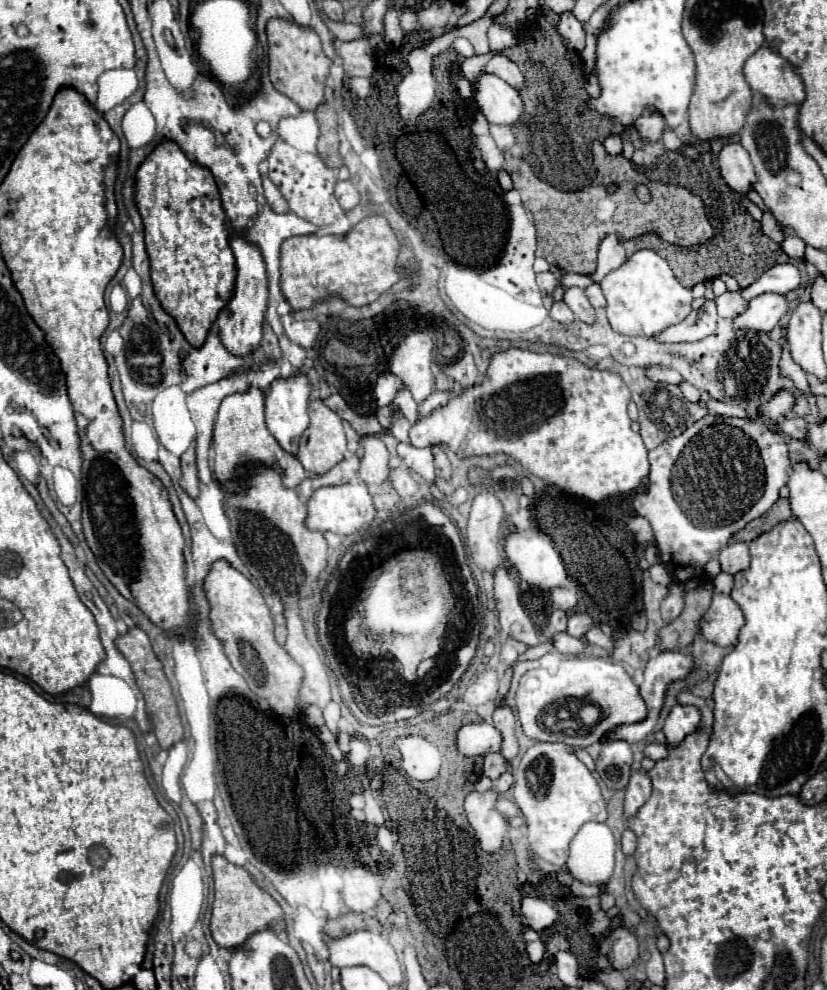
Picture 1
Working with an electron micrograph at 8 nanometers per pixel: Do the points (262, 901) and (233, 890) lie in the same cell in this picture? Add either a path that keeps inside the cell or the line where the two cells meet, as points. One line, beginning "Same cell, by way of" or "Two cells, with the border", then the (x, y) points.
Same cell, by way of (248, 890)

